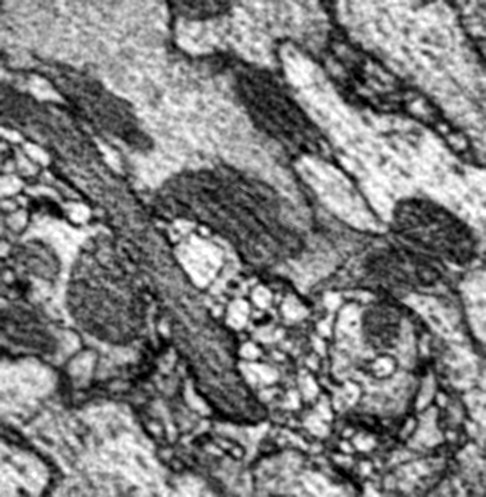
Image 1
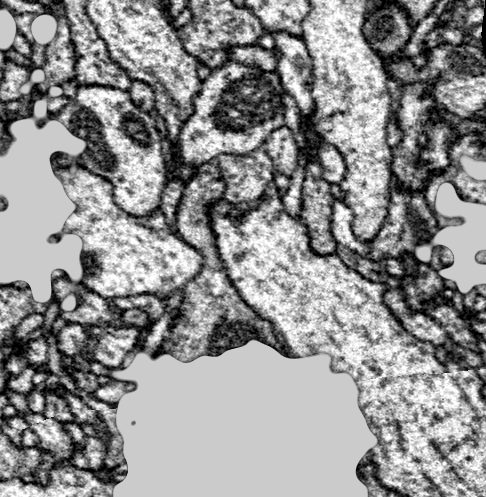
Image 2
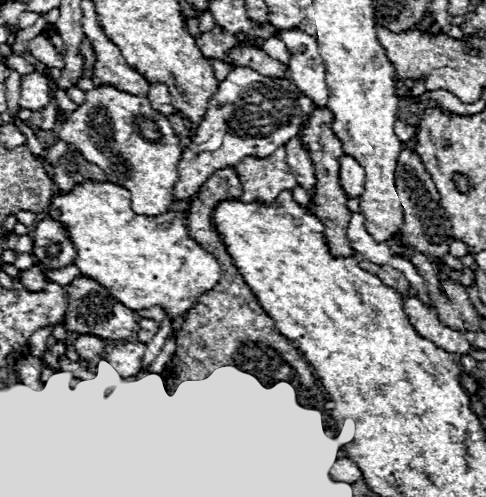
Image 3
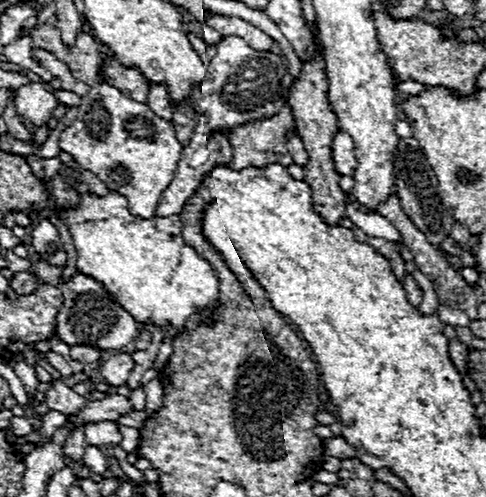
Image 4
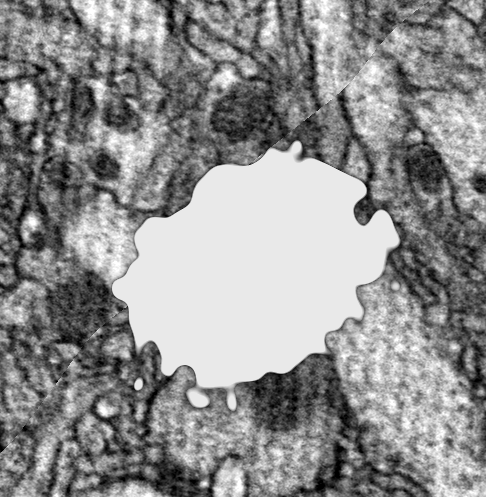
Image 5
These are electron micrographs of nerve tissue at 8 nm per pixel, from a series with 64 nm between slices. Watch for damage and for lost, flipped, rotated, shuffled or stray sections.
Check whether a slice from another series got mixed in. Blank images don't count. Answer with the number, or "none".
1

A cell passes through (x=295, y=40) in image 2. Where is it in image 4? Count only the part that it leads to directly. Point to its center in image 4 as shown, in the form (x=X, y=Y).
(x=284, y=9)

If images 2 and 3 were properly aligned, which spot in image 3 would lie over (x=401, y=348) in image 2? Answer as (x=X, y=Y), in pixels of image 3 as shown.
(x=418, y=356)

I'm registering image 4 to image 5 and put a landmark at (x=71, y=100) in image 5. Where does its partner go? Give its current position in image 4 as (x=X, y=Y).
(x=84, y=106)

